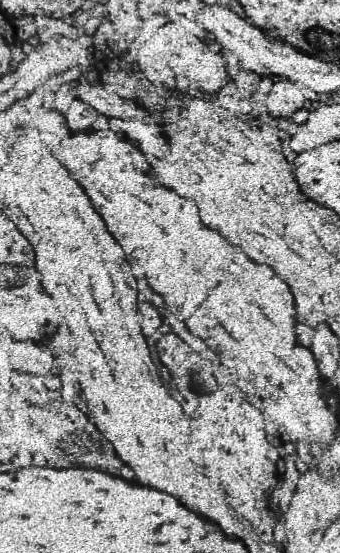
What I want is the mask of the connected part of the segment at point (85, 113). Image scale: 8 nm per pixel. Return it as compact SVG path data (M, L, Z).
M77 98L71 104L71 108L65 112L65 118L67 118L67 124L71 130L81 132L81 130L91 130L93 122L97 120L97 114Z

